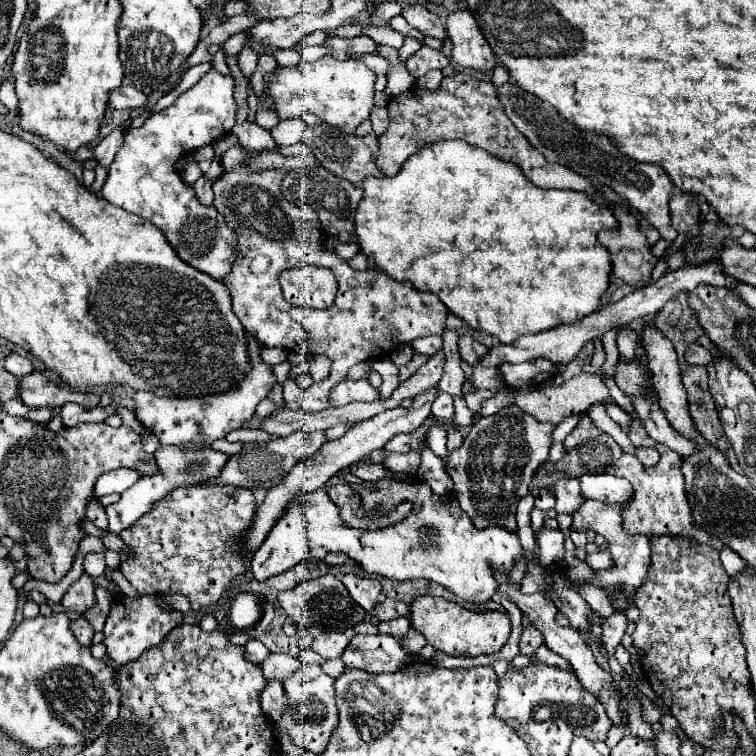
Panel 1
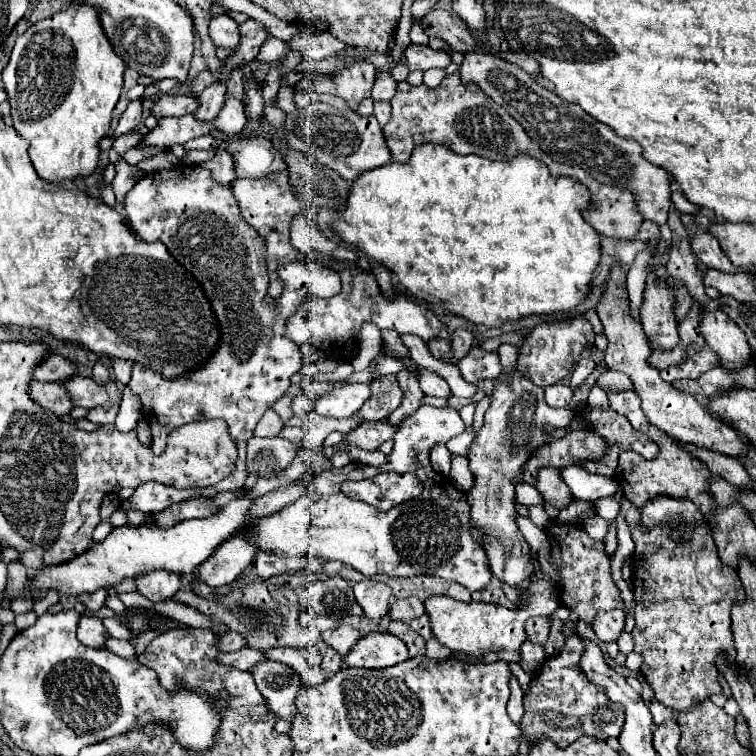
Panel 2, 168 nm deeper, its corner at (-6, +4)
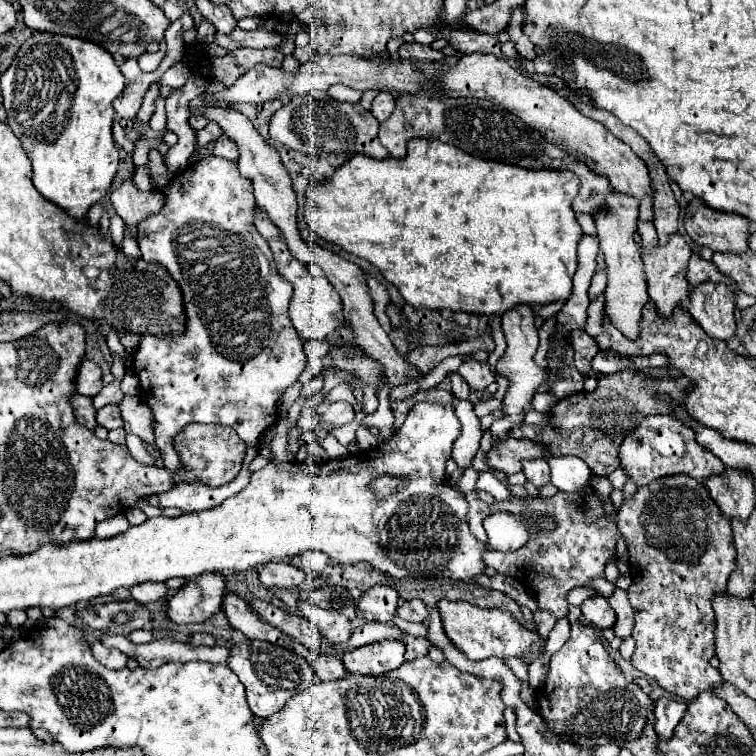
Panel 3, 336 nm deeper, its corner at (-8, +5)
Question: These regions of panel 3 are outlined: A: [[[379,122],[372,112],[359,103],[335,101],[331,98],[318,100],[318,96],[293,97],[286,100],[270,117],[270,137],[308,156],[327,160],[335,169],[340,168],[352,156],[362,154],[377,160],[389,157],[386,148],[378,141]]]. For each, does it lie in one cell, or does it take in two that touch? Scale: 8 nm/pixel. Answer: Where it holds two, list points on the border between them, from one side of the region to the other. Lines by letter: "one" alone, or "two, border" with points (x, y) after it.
A: one

